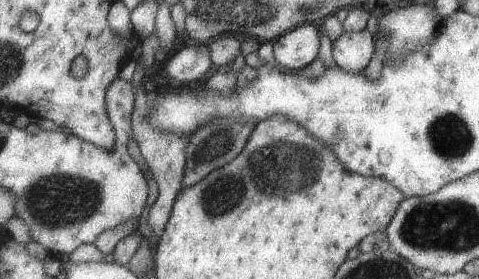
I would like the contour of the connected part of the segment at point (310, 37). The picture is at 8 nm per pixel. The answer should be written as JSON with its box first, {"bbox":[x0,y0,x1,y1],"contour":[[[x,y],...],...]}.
{"bbox":[273,25,319,69],"contour":[[[319,25],[297,26],[273,41],[274,58],[287,68],[303,69],[317,57],[319,37]]]}

